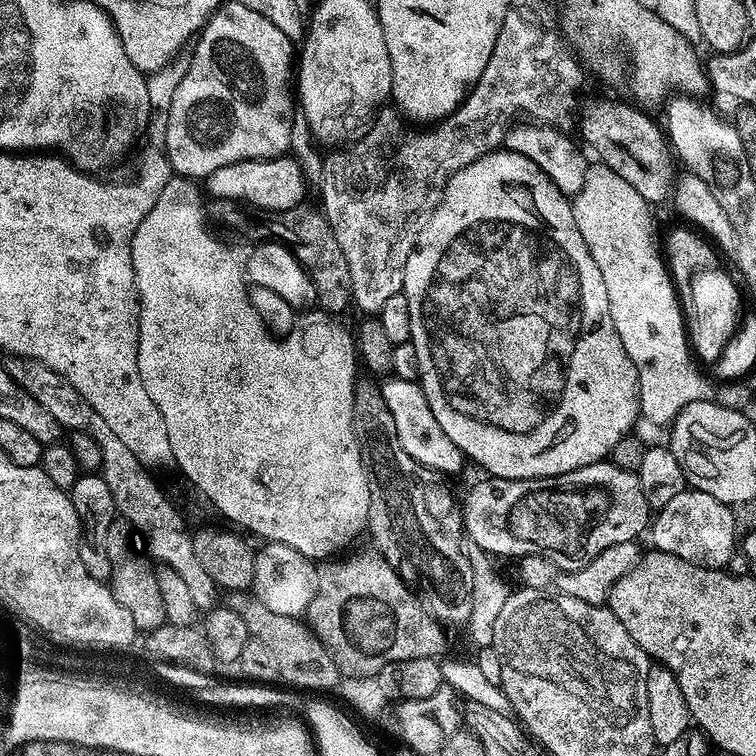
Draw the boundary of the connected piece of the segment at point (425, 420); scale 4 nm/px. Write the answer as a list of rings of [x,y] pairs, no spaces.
[[[392,379],[396,380],[379,381],[378,387],[380,396],[386,404],[386,410],[390,410],[390,418],[394,418],[394,430],[398,430],[398,442],[402,442],[402,448],[422,466],[433,468],[434,471],[443,474],[462,471],[464,464],[466,465],[465,453],[460,452],[450,442],[450,438],[446,438],[446,430],[438,426],[434,410],[430,410],[426,394],[420,389],[419,383],[415,379]]]

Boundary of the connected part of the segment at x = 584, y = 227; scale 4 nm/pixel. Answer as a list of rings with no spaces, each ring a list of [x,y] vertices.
[[[599,162],[593,163],[586,174],[586,182],[582,190],[572,200],[574,222],[594,258],[598,262],[598,270],[602,270],[602,282],[606,282],[606,294],[610,298],[610,318],[614,318],[614,330],[618,330],[618,338],[622,338],[622,346],[626,346],[626,354],[632,360],[640,360],[640,364],[660,364],[660,372],[680,388],[680,364],[688,364],[688,360],[680,360],[680,348],[684,348],[686,339],[686,316],[680,313],[680,300],[676,297],[677,285],[672,279],[667,263],[662,262],[662,244],[656,240],[656,224],[652,221],[653,209],[648,201],[630,186],[614,170]]]

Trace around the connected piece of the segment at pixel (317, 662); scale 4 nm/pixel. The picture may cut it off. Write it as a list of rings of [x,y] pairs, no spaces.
[[[236,594],[231,597],[231,607],[242,614],[242,618],[248,627],[249,637],[266,642],[278,654],[278,670],[280,680],[289,689],[300,690],[305,688],[308,694],[330,693],[337,687],[342,671],[332,661],[333,653],[329,645],[303,619],[287,616],[286,614],[274,614],[270,606],[266,606],[254,594]]]

